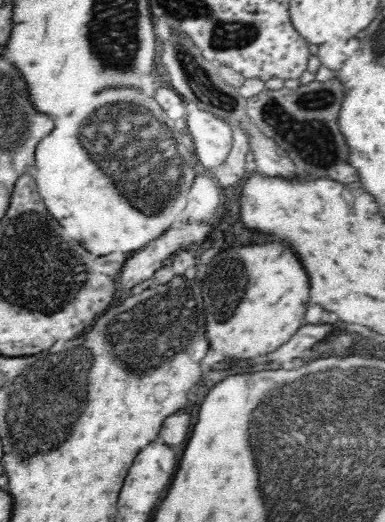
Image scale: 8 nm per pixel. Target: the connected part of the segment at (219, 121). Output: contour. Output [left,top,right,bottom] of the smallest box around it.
[186,110,234,169]

